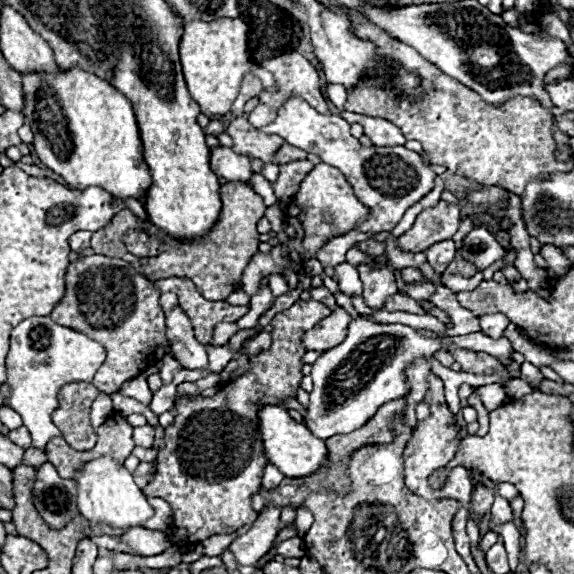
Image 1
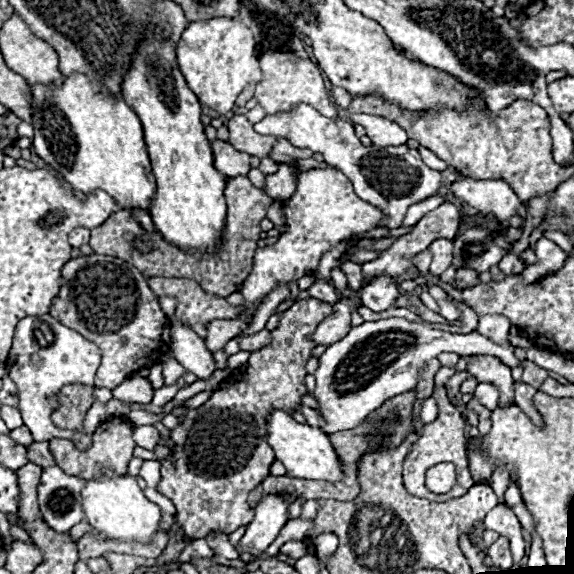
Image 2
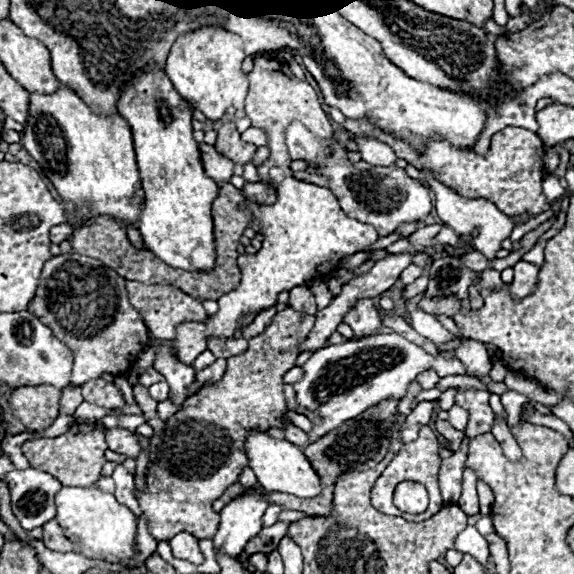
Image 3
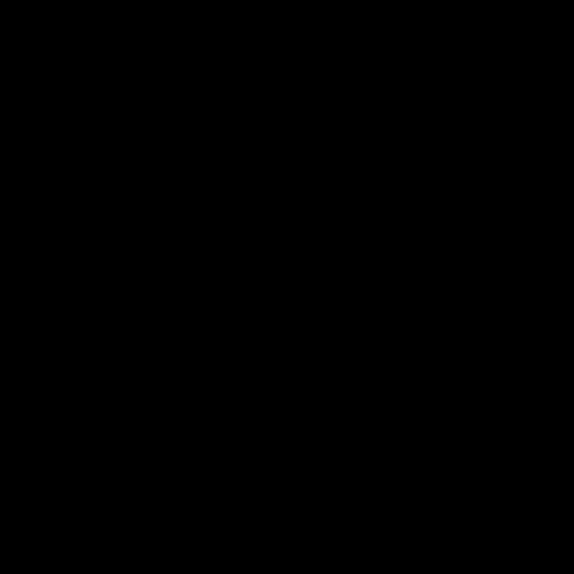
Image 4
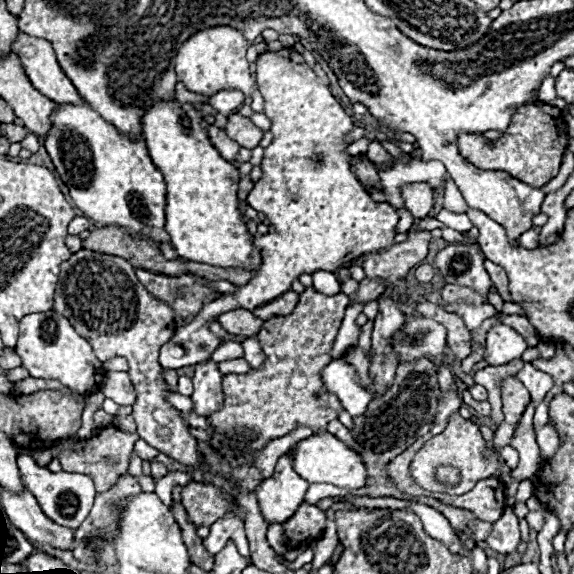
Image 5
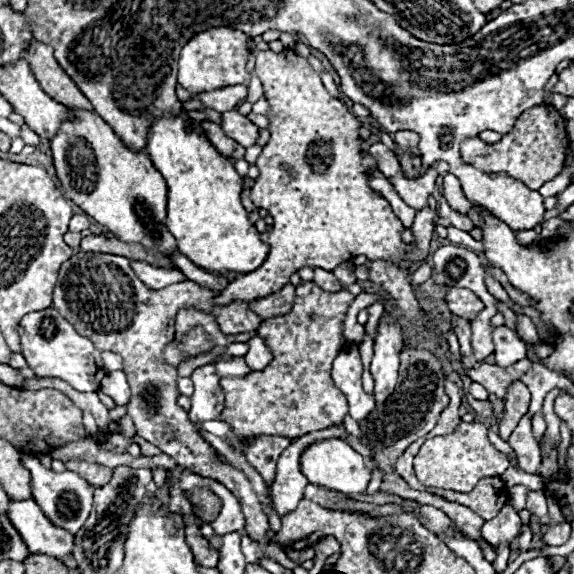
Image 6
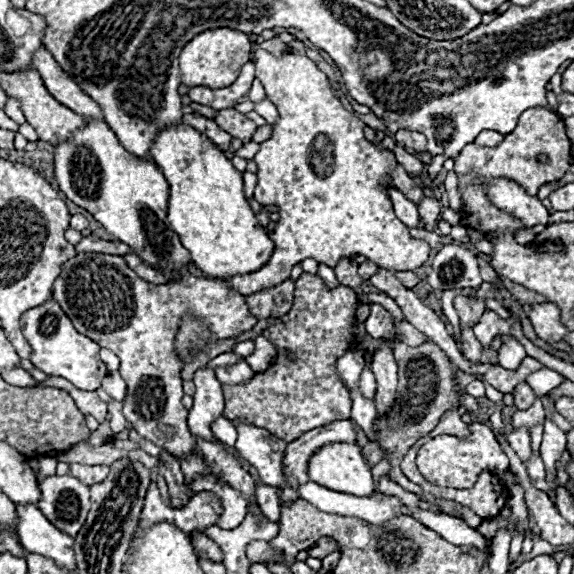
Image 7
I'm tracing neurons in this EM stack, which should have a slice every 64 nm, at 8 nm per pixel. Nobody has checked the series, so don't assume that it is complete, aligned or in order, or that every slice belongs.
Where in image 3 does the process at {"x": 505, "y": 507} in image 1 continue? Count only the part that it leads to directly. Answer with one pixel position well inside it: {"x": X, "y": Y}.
{"x": 469, "y": 504}

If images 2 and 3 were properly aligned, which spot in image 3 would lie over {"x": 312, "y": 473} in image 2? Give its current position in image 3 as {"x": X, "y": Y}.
{"x": 281, "y": 486}

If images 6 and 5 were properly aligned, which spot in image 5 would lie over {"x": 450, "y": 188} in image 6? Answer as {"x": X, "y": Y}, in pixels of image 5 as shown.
{"x": 450, "y": 188}

